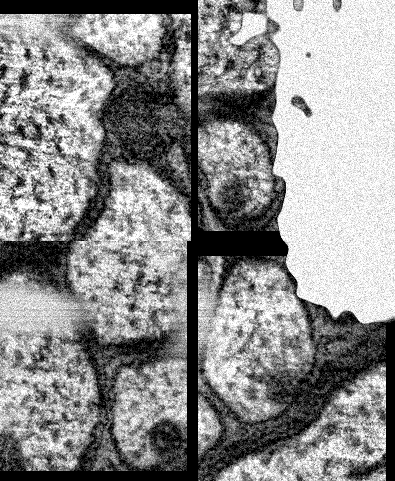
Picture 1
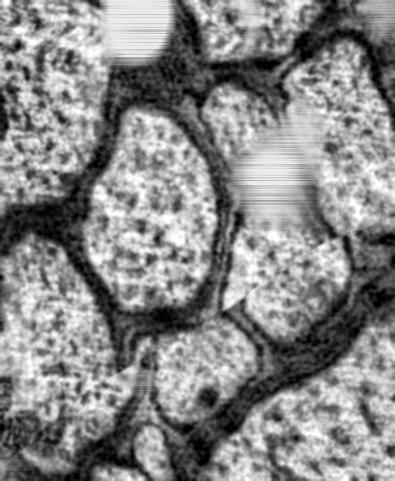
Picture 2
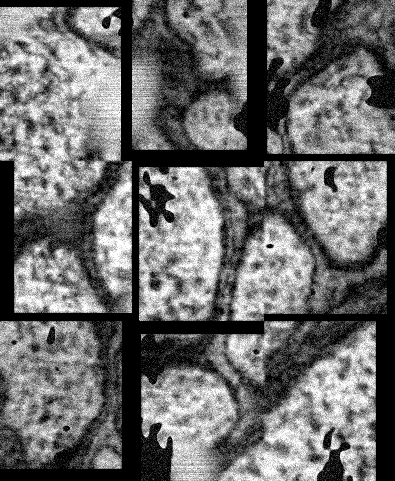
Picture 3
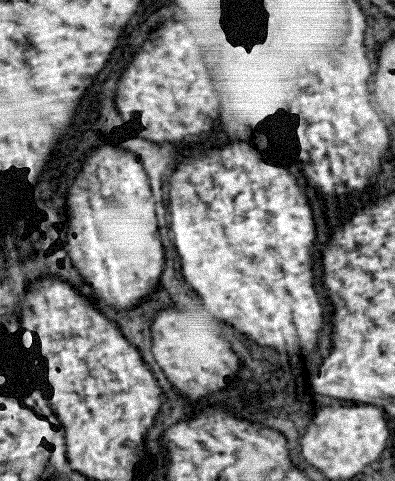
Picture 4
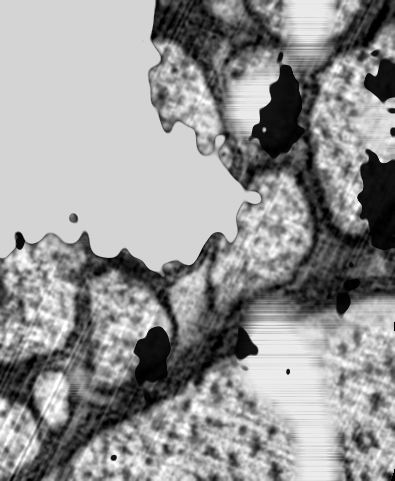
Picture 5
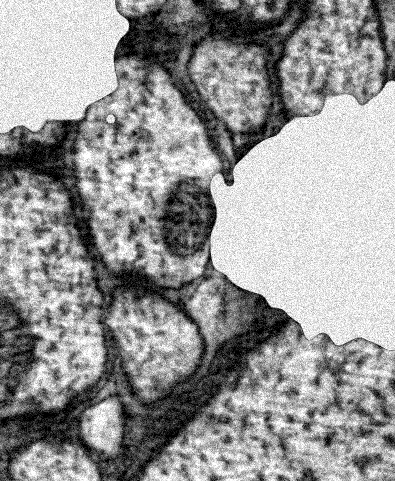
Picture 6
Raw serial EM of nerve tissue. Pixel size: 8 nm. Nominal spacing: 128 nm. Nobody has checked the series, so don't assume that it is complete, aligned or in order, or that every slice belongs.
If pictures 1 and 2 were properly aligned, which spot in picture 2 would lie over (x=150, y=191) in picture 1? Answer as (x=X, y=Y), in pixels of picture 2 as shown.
(x=159, y=147)

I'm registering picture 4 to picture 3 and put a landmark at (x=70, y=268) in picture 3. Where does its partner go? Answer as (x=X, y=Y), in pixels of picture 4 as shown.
(x=317, y=158)

